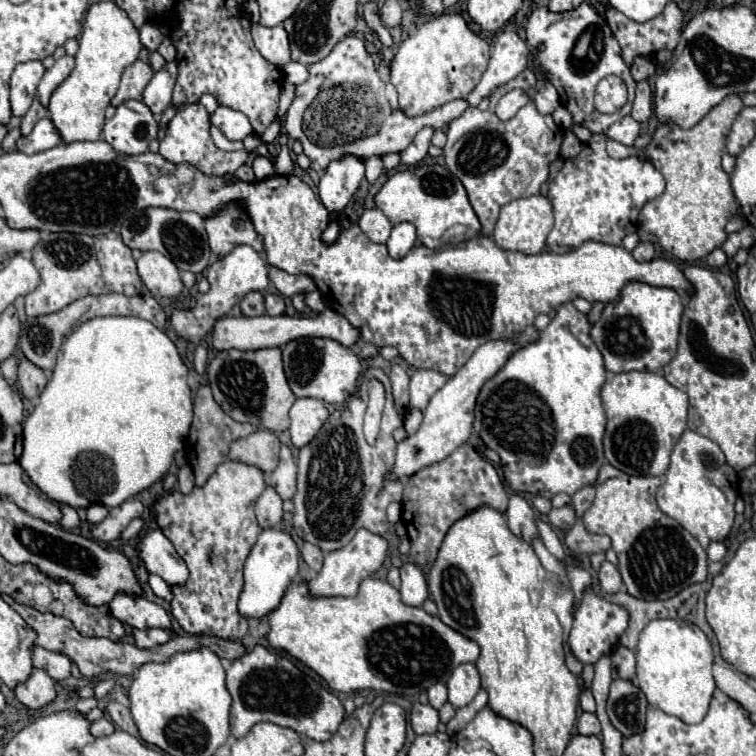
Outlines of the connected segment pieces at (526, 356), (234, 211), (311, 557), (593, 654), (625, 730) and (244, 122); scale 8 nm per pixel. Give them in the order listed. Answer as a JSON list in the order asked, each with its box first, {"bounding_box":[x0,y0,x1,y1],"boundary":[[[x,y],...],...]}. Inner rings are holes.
[{"bounding_box":[475,303,607,499],"boundary":[[[563,303],[557,307],[557,315],[551,319],[547,329],[541,331],[541,337],[515,351],[505,367],[493,379],[489,379],[479,393],[475,407],[475,433],[489,449],[499,453],[505,479],[517,493],[531,493],[551,499],[557,493],[573,495],[581,487],[597,481],[597,471],[605,461],[605,411],[599,391],[605,383],[607,369],[589,331],[591,323],[587,317],[579,313],[573,303]]]},{"bounding_box":[205,205,263,255],"boundary":[[[227,205],[219,213],[205,219],[211,251],[217,255],[227,255],[233,247],[245,243],[255,251],[263,253],[263,237],[253,229],[251,219],[237,205]]]},{"bounding_box":[301,543,323,571],"boundary":[[[303,543],[301,547],[301,555],[305,559],[305,563],[313,569],[313,571],[319,571],[321,565],[323,565],[323,551],[311,543]]]},{"bounding_box":[569,589,629,663],"boundary":[[[587,589],[583,601],[575,607],[573,629],[569,635],[569,645],[571,645],[573,655],[581,663],[595,663],[601,655],[613,653],[613,649],[617,647],[619,635],[627,629],[627,623],[629,623],[629,615],[623,607],[609,603],[603,597],[599,597],[597,593],[593,593],[591,589]]]},{"bounding_box":[607,679,647,737],"boundary":[[[613,679],[607,699],[607,715],[625,737],[641,733],[645,725],[647,699],[639,687],[627,679]]]},{"bounding_box":[211,105,253,141],"boundary":[[[221,105],[211,115],[211,123],[231,141],[243,141],[247,135],[253,133],[253,127],[243,113],[233,111],[229,107],[221,107]]]}]

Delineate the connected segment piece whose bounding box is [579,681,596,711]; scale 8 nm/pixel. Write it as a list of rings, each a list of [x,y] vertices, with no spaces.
[[[581,681],[579,687],[581,687],[581,707],[583,707],[585,711],[596,711],[596,703],[593,695],[591,695],[591,689],[587,689],[587,687],[583,685],[583,681]]]

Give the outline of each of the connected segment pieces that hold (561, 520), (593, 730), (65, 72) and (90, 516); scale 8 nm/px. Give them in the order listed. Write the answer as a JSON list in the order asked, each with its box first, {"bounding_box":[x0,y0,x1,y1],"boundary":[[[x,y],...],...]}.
[{"bounding_box":[547,505,577,531],"boundary":[[[565,505],[565,507],[559,507],[559,509],[551,509],[549,515],[547,515],[549,523],[555,527],[555,529],[561,529],[561,531],[567,531],[575,521],[577,521],[577,515],[573,511],[573,505]]]},{"bounding_box":[577,713,601,735],"boundary":[[[581,713],[577,719],[577,731],[581,735],[601,735],[601,725],[595,713]]]},{"bounding_box":[37,55,75,107],"boundary":[[[65,55],[65,57],[57,59],[51,69],[47,69],[47,73],[43,75],[43,79],[41,79],[39,87],[37,87],[37,97],[39,97],[39,101],[41,101],[43,107],[49,105],[51,93],[69,77],[69,73],[73,71],[73,67],[75,67],[75,59],[69,57],[69,55]]]},{"bounding_box":[87,505,109,525],"boundary":[[[91,505],[89,509],[87,509],[87,523],[89,525],[97,525],[97,523],[101,523],[105,517],[109,515],[109,509],[105,507],[105,505]]]}]

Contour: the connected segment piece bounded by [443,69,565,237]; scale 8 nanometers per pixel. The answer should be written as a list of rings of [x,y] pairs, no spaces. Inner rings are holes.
[[[525,69],[517,79],[505,83],[491,95],[487,111],[469,107],[461,117],[447,125],[447,143],[443,147],[447,169],[463,183],[469,201],[481,221],[481,233],[491,235],[499,217],[499,209],[519,197],[531,197],[539,193],[541,183],[549,177],[549,165],[559,157],[559,147],[565,131],[555,125],[551,115],[541,115],[535,109],[535,73]],[[511,89],[523,89],[531,101],[519,109],[519,113],[507,121],[497,119],[495,105],[501,95]]]

